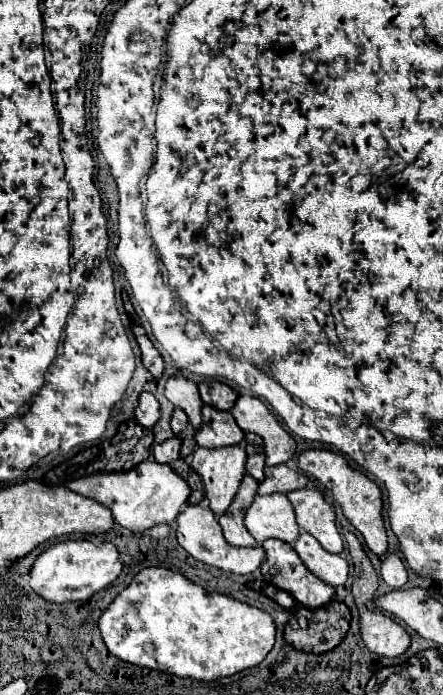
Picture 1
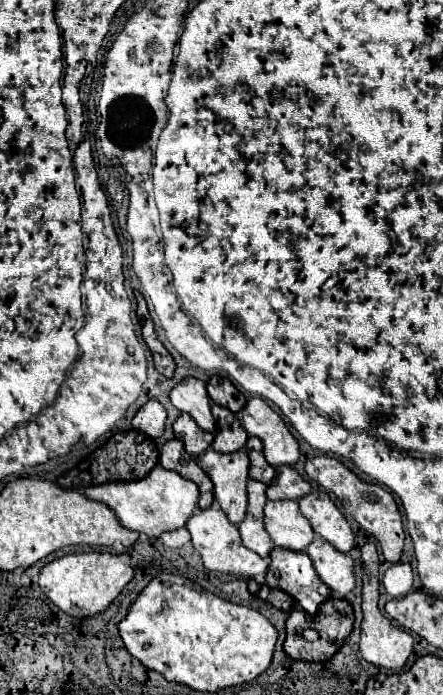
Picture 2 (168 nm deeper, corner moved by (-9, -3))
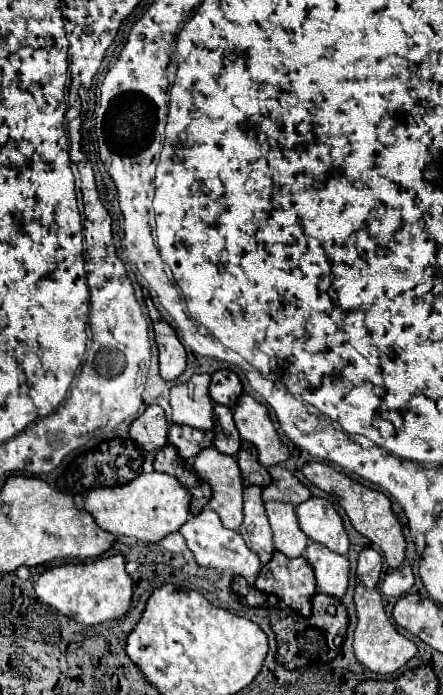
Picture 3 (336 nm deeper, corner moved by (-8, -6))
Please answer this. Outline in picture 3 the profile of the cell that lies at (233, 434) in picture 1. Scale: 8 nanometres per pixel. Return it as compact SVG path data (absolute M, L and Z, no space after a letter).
M215 405L213 415L215 415L215 427L213 427L215 449L225 455L237 455L237 451L241 447L241 437L233 423L233 411L229 407Z

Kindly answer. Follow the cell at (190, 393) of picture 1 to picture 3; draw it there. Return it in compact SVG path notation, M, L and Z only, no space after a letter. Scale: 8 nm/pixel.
M193 375L187 383L171 389L171 421L201 431L213 429L213 401L209 397L209 375Z

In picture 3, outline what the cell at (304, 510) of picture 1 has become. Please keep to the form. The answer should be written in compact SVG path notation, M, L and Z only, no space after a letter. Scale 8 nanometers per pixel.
M311 497L297 505L297 519L303 533L329 547L339 555L347 555L349 539L343 529L343 521L335 511L333 503L325 497Z

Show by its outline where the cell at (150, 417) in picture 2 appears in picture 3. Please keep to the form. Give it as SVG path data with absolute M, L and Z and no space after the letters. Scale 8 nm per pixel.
M149 405L145 409L145 413L139 415L129 427L131 439L143 451L153 451L153 449L165 447L167 431L169 431L169 423L159 405Z

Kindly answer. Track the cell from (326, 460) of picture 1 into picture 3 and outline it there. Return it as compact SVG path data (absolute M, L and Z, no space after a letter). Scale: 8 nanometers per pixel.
M307 463L303 467L303 475L313 483L317 485L319 489L323 489L325 493L331 493L339 499L339 505L345 509L347 517L351 519L353 527L365 535L367 539L371 539L375 545L381 547L381 551L385 553L385 559L387 559L387 565L391 569L397 569L401 567L403 559L405 559L405 537L403 537L403 531L401 531L401 525L399 521L395 519L393 511L391 511L391 501L387 499L385 493L381 491L375 491L375 489L369 489L357 481L353 481L351 477L347 477L345 473L339 473L335 471L331 465L327 463Z

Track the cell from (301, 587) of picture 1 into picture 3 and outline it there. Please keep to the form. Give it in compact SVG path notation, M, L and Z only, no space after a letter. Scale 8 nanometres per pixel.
M275 551L271 561L261 569L255 587L263 593L277 595L303 617L311 615L311 599L315 595L315 579L305 557L289 559Z

